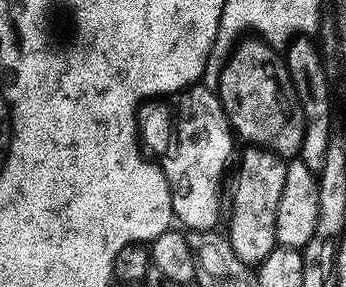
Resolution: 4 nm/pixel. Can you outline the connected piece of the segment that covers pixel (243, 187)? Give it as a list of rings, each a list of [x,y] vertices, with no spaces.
[[[247,146],[242,150],[239,177],[231,196],[231,225],[225,229],[225,235],[233,246],[233,254],[237,254],[241,262],[258,266],[277,246],[277,202],[281,202],[281,189],[285,186],[287,160],[264,148]]]

